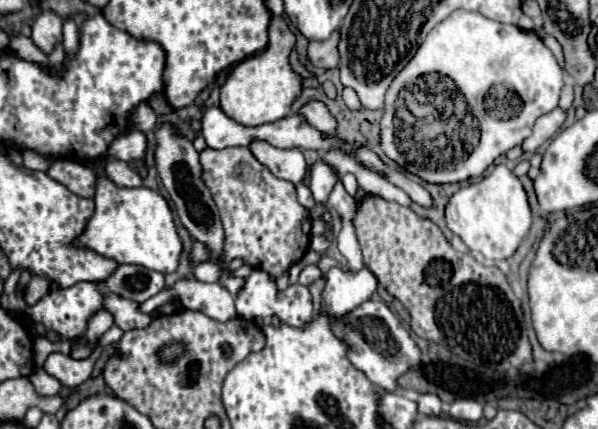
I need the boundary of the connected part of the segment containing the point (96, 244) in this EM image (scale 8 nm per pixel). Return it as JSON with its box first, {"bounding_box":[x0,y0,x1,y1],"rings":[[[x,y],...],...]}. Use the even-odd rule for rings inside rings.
{"bounding_box":[74,176,182,274],"rings":[[[100,176],[94,202],[94,216],[90,218],[84,234],[74,242],[76,246],[90,248],[120,264],[138,264],[162,274],[176,272],[182,256],[182,240],[164,196],[146,186],[120,188],[110,178]]]}

